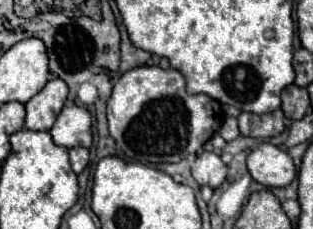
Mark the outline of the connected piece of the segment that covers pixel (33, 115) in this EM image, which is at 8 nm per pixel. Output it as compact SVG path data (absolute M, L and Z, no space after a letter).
M52 77L36 97L26 103L26 121L24 125L30 131L50 131L58 113L64 107L68 87L62 79Z

